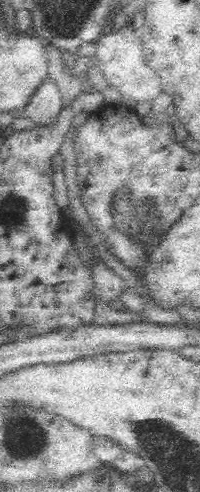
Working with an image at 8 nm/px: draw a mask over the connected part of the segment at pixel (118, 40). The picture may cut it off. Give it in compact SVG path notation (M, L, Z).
M132 22L117 32L109 33L107 31L97 42L93 61L100 65L109 86L115 88L122 96L129 96L138 103L152 103L158 97L171 96L174 99L174 94L164 90L162 76L158 74L158 70L154 70L152 66L148 65L148 58L144 56L141 31L142 26L137 28L133 26Z

